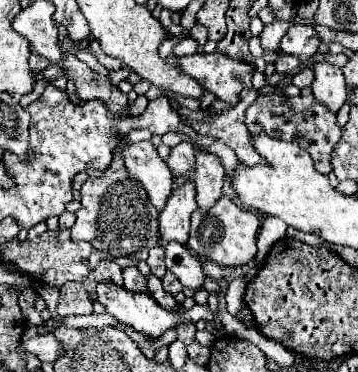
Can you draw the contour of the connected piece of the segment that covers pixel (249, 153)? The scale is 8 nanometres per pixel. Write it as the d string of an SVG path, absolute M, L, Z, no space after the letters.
M255 88L245 90L245 94L241 94L241 102L237 102L237 106L233 106L233 108L229 108L229 110L223 110L223 112L217 112L215 118L209 118L209 120L205 120L205 122L191 122L191 120L185 120L185 122L189 122L189 126L193 126L199 134L203 134L203 136L213 136L213 138L219 138L221 142L225 142L225 144L239 156L239 160L241 160L245 166L263 164L265 158L253 148L253 138L251 138L251 134L249 134L249 130L247 130L247 126L245 126L245 110L257 100L257 96L259 96L259 94L257 94Z

